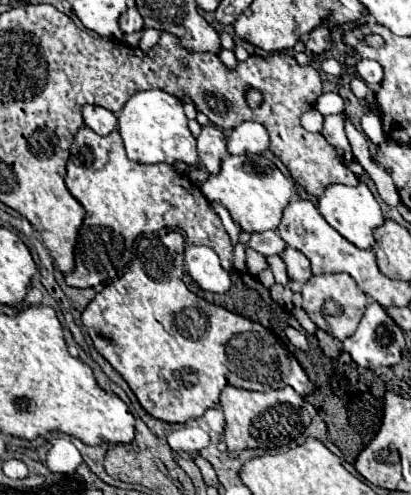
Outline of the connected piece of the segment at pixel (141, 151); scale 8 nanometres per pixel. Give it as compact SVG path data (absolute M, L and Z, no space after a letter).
M139 91L135 93L119 113L117 131L123 137L127 157L137 163L197 163L197 147L195 137L187 127L187 117L183 113L183 105L177 97L161 91Z

